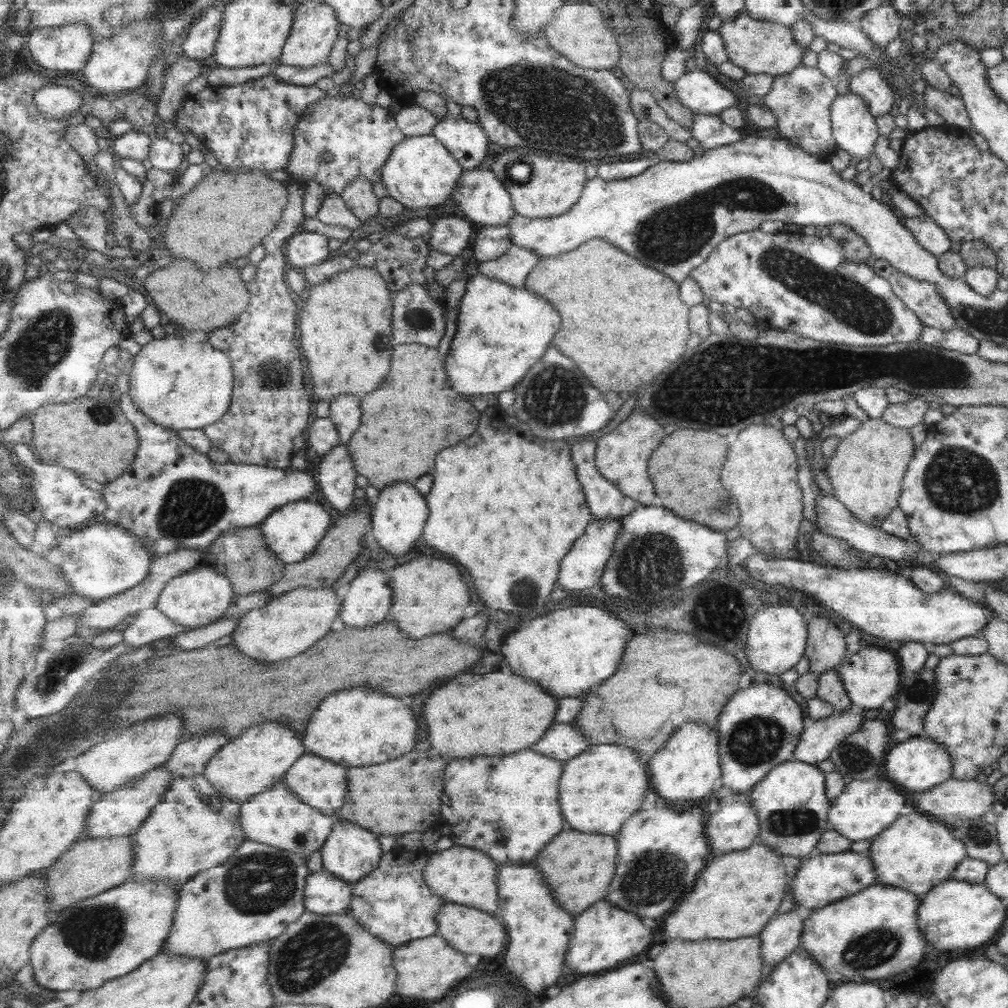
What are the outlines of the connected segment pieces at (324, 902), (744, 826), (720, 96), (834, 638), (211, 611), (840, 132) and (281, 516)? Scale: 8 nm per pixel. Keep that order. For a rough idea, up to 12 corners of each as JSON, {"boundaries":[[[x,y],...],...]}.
{"boundaries":[[[321,868],[305,885],[305,906],[348,913],[353,883]],[[746,794],[710,804],[713,857],[744,850],[760,832]],[[709,72],[675,81],[680,101],[695,114],[731,108],[733,92]],[[812,612],[805,619],[803,657],[820,674],[849,654],[845,635]],[[212,567],[172,578],[156,608],[198,628],[221,619],[235,590]],[[849,90],[831,102],[836,148],[868,158],[879,135],[874,116]],[[293,501],[262,522],[286,564],[304,561],[328,533],[321,504]]]}

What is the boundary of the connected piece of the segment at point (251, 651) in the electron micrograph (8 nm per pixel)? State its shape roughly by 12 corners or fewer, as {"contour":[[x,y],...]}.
{"contour":[[302,586],[240,618],[244,656],[300,655],[338,626],[336,586]]}

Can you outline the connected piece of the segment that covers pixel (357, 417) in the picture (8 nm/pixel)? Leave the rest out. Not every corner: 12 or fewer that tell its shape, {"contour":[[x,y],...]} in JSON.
{"contour":[[353,394],[329,402],[329,417],[349,444],[361,426],[361,402]]}

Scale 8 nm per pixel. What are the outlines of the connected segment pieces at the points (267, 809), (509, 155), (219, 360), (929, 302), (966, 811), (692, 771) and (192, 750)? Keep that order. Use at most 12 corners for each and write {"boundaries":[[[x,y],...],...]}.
{"boundaries":[[[284,781],[249,797],[246,840],[307,858],[323,848],[334,816]],[[506,149],[491,170],[529,218],[568,213],[585,164]],[[181,335],[144,344],[128,394],[153,422],[228,413],[231,360]],[[883,260],[870,268],[924,326],[956,328],[934,284],[901,275]],[[949,778],[913,807],[941,823],[982,818],[999,800],[986,782]],[[683,724],[647,764],[674,808],[703,803],[722,778],[721,735]],[[223,732],[181,742],[164,766],[175,778],[204,775],[228,742]]]}

